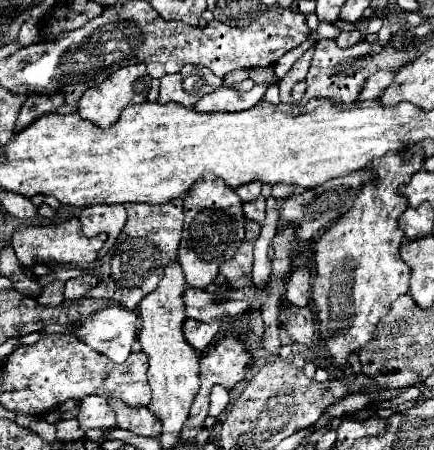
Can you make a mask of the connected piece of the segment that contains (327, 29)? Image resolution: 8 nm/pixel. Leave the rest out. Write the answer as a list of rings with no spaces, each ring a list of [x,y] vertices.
[[[319,23],[316,33],[316,40],[321,39],[336,39],[340,34],[338,28],[334,28],[332,24]]]

